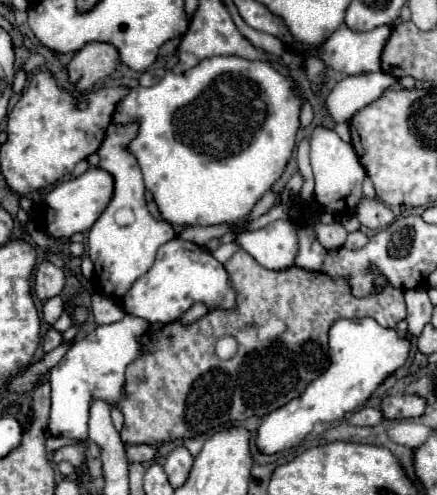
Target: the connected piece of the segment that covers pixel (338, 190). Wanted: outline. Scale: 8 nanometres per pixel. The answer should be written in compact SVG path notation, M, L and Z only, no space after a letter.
M316 127L310 139L310 163L314 169L314 181L316 181L314 195L318 205L334 213L354 213L362 197L362 181L366 177L366 171L360 165L352 145L344 143L332 129Z

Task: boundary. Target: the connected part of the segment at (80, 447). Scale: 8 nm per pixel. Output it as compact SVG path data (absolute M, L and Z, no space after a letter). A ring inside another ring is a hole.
M78 443L78 445L68 445L68 447L62 447L58 451L54 451L53 460L70 461L76 469L84 463L84 451L86 451L86 445L84 443Z

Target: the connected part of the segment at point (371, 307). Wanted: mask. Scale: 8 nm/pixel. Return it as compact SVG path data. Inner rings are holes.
M236 251L236 253L224 263L224 269L228 271L230 283L232 283L232 287L234 287L234 291L236 291L236 307L234 307L234 309L218 309L218 307L214 307L214 309L210 309L204 317L200 317L198 321L194 321L194 323L190 323L190 325L182 325L180 321L172 321L172 323L164 325L160 331L154 331L152 335L146 335L146 337L142 339L142 343L144 343L144 347L146 347L146 353L144 353L142 357L138 357L136 361L132 361L132 363L126 367L126 399L116 405L116 407L124 413L124 425L120 431L123 442L128 441L130 445L140 445L140 441L144 441L144 443L148 443L148 445L160 445L160 443L166 443L166 441L170 441L170 439L190 439L190 437L196 437L196 435L200 435L200 433L204 433L204 431L208 431L208 429L212 429L212 427L226 425L228 421L244 421L244 419L248 419L248 417L252 417L252 415L264 417L264 415L276 411L278 407L286 405L286 403L288 403L290 399L294 399L296 395L300 395L300 393L306 389L306 385L308 385L310 381L314 381L314 379L328 367L328 337L326 337L326 333L328 333L328 327L330 327L336 319L342 319L342 317L374 317L374 319L376 319L380 325L384 325L384 327L396 327L396 323L406 317L404 291L392 287L384 277L378 277L378 279L376 279L376 283L386 283L386 289L384 289L382 293L356 299L356 297L350 295L350 287L346 285L344 279L332 279L332 277L320 273L320 271L304 271L304 269L300 269L300 267L290 267L290 269L286 269L286 271L268 271L268 269L264 269L262 265L258 265L246 251ZM272 319L284 323L284 327L286 327L286 329L280 333L280 337L270 337L268 341L260 341L256 335L248 335L248 329L250 329L250 327L262 327L262 325L266 325L266 323L272 321ZM224 335L232 335L232 337L238 341L238 347L240 347L240 349L236 351L236 355L234 355L232 359L228 359L228 361L218 359L218 355L214 353L216 341L218 341L220 337L224 337Z

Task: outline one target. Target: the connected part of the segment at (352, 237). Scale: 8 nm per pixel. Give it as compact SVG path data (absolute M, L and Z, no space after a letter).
M354 231L354 233L348 233L348 239L346 239L344 247L348 247L348 249L360 249L360 247L366 245L366 241L368 241L368 237L362 231Z

